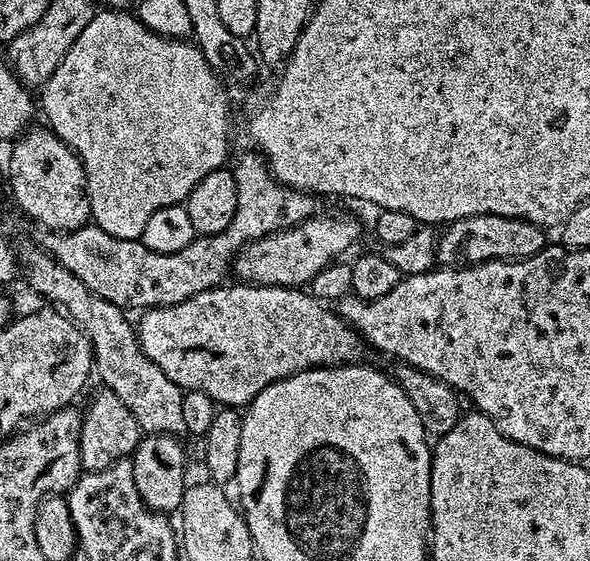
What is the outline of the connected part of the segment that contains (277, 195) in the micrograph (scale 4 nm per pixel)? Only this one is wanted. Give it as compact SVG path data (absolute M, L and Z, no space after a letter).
M253 153L240 155L234 166L232 162L238 193L238 207L236 216L232 216L232 224L228 224L228 228L219 234L195 237L194 242L188 244L188 248L180 248L180 252L152 252L152 248L140 240L108 236L108 232L93 224L65 232L38 228L35 229L33 241L61 266L68 268L68 272L77 276L89 290L96 292L96 296L122 307L123 311L145 312L159 306L180 304L200 292L223 285L231 277L234 257L249 242L315 217L315 195L305 190L293 190L279 182L270 173L263 155Z

